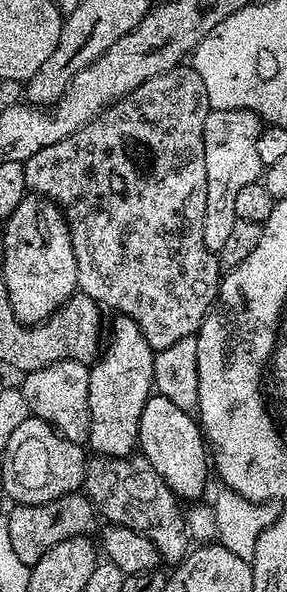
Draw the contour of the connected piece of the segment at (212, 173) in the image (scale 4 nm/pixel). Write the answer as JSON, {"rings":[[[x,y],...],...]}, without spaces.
{"rings":[[[211,110],[205,120],[203,139],[205,140],[205,177],[208,187],[205,195],[205,248],[217,252],[225,245],[237,218],[235,203],[245,184],[260,181],[265,173],[261,156],[257,156],[257,140],[261,129],[259,115],[251,110]]]}

